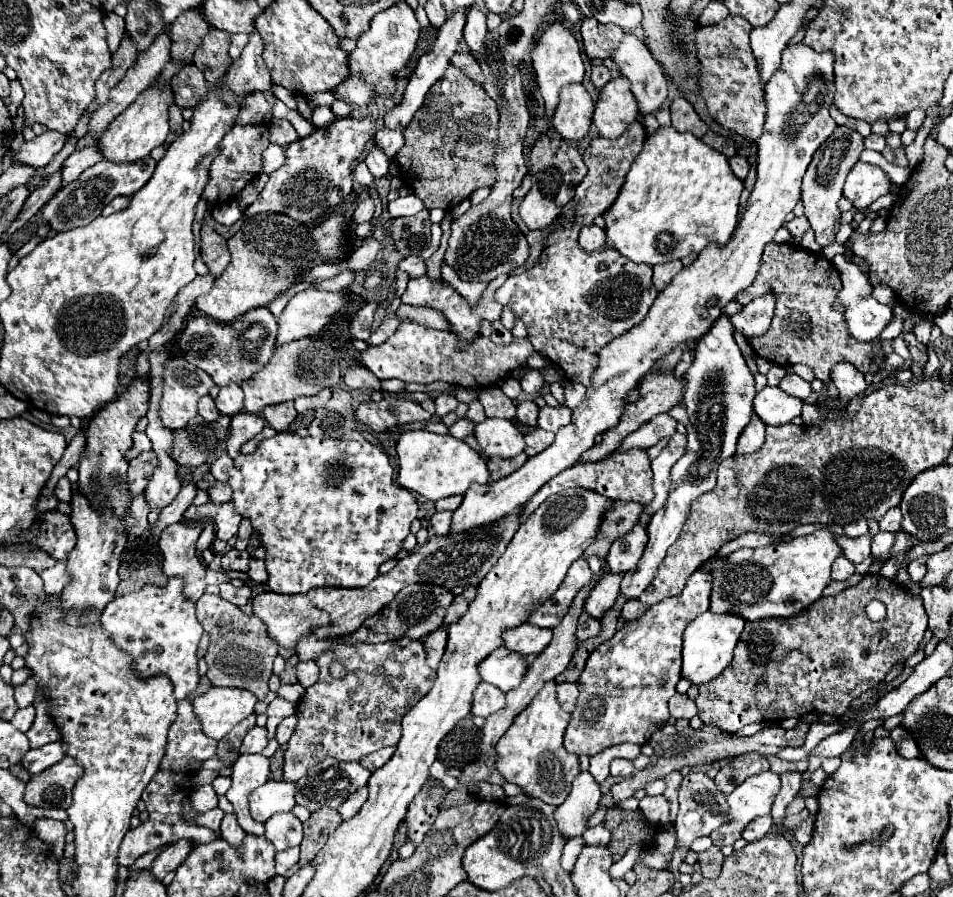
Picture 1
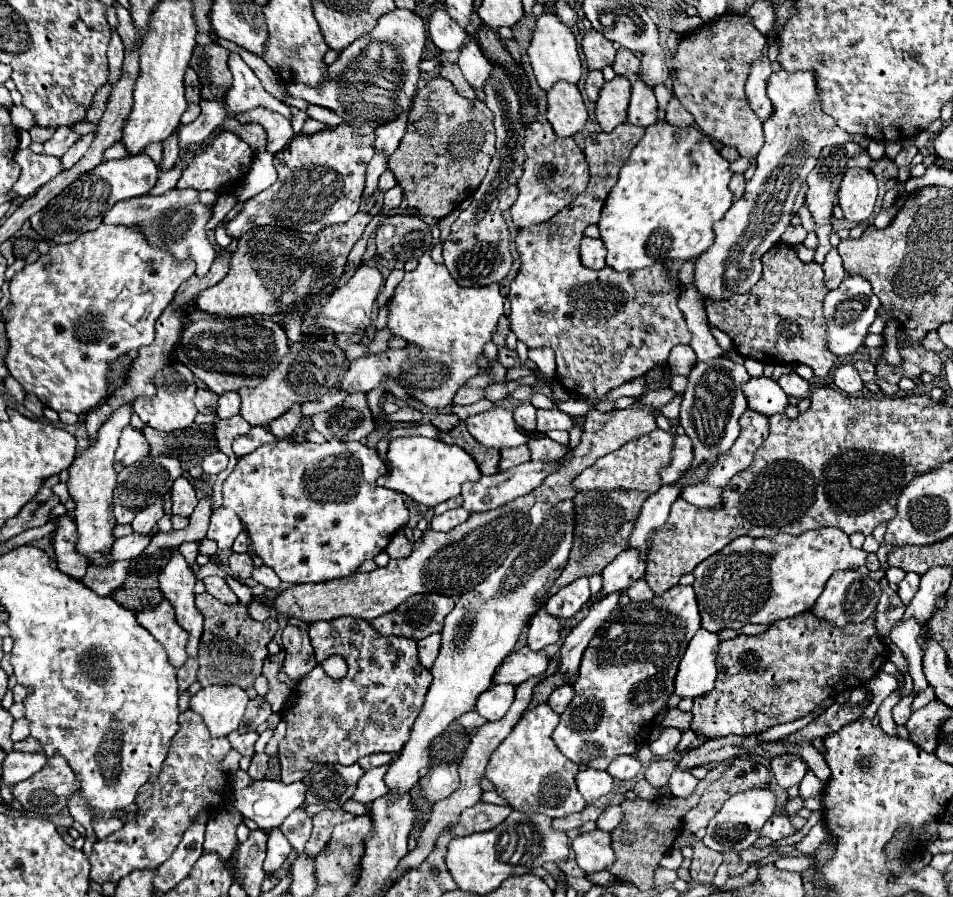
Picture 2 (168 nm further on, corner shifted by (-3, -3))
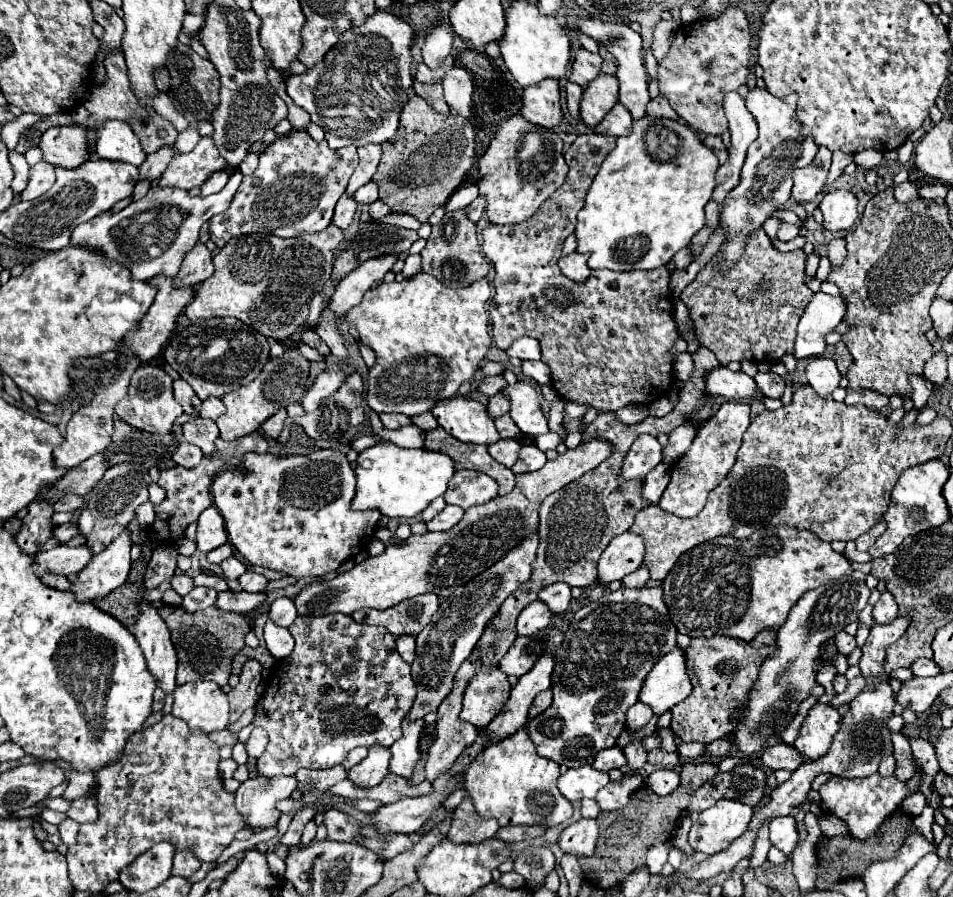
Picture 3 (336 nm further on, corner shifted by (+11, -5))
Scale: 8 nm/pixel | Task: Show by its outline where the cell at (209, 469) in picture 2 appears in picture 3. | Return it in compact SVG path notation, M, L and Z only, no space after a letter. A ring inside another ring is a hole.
M181 442L181 444L173 450L173 454L171 454L171 460L173 460L175 464L183 466L183 468L193 468L193 466L197 466L197 462L201 462L201 458L203 458L203 452L201 452L197 446L189 444L189 442Z

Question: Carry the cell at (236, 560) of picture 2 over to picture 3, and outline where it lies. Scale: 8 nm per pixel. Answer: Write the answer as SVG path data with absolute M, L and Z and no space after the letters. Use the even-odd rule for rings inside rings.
M235 556L223 560L223 562L221 562L221 568L223 568L223 574L225 574L227 578L239 578L241 574L247 572L247 566L245 566L239 558L235 558Z

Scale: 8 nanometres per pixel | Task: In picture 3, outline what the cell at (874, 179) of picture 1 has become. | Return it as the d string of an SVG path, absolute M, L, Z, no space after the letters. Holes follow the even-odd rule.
M833 190L819 202L823 228L829 232L849 230L857 220L857 196L849 190Z

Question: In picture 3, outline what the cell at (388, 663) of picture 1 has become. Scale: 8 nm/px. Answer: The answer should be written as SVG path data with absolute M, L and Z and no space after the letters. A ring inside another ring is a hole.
M327 614L327 616L297 616L295 622L289 626L289 632L295 638L295 648L287 658L277 660L273 664L269 680L267 680L267 688L265 688L263 696L259 698L259 702L255 706L255 718L251 722L251 726L263 728L267 732L267 736L269 736L269 744L267 744L263 756L257 760L257 770L259 770L261 776L267 776L267 778L281 776L281 774L293 776L299 768L331 768L331 766L341 764L345 760L345 756L357 746L365 746L365 748L385 746L385 748L389 748L397 738L401 738L401 720L413 706L415 686L413 686L409 664L403 662L403 658L397 654L397 650L393 646L395 638L385 628L353 622L353 618L345 616L345 614Z

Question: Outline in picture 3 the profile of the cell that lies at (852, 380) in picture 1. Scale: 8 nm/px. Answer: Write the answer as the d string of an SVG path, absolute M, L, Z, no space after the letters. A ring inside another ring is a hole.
M813 358L805 368L807 382L813 390L817 390L819 396L831 394L841 380L841 374L835 366L835 360L831 358Z

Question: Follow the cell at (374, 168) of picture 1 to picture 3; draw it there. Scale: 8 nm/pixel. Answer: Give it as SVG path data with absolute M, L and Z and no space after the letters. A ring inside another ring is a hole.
M369 182L365 186L361 186L361 190L357 190L357 194L353 196L357 204L373 204L377 200L377 186L375 182Z

